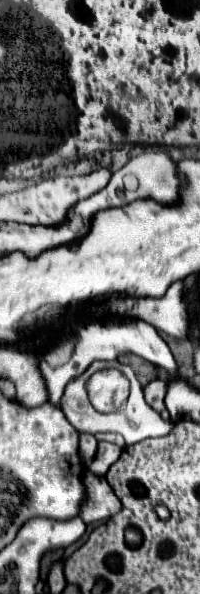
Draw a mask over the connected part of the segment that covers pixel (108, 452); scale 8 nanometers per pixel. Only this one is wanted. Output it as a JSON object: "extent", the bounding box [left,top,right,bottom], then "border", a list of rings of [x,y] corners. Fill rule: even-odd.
{"extent":[85,441,121,477],"border":[[[101,441],[99,449],[97,449],[97,453],[93,457],[93,461],[85,463],[85,469],[91,471],[91,473],[95,473],[97,477],[105,475],[107,469],[119,459],[119,455],[121,455],[121,447],[117,447],[113,443],[107,443],[107,441]]]}

